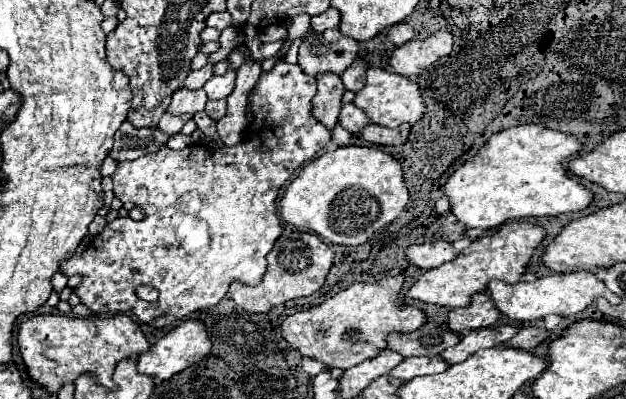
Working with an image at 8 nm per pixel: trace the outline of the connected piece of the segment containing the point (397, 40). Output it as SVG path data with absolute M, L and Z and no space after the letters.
M399 23L399 25L395 25L395 27L391 27L387 31L387 37L395 43L395 47L401 47L401 45L405 45L405 43L409 43L409 41L415 39L415 31L407 23Z

